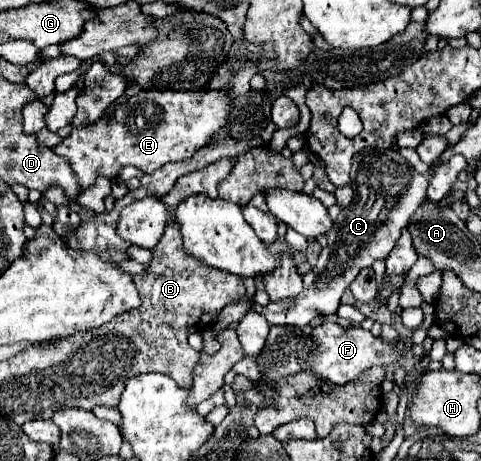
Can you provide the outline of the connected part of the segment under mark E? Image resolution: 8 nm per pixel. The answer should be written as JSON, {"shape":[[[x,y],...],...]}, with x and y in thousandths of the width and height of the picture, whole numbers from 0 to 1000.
{"shape":[[[299,195],[258,221],[229,260],[208,256],[195,273],[154,278],[150,291],[112,321],[129,334],[170,395],[170,412],[195,399],[204,377],[237,390],[262,356],[312,377],[337,356],[391,347],[470,278],[482,247],[482,213],[470,195]]]}

